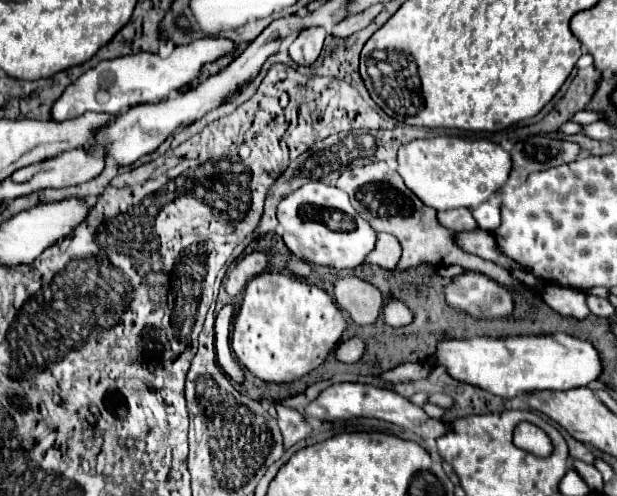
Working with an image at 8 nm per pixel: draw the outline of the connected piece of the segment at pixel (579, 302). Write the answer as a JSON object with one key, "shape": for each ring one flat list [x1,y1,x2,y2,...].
{"shape":[[548,285,542,293,542,299,546,305,550,305,554,311,558,311,564,317,584,319,590,315,590,309,586,305,586,293,580,293,576,289]]}

